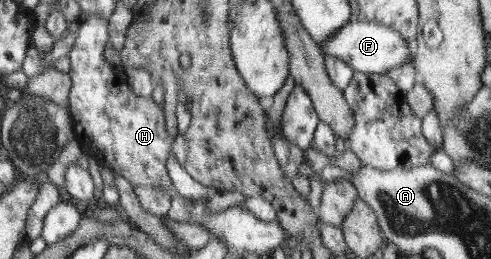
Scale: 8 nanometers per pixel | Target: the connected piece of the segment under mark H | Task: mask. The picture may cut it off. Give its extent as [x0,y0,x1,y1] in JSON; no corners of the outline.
[68,16,173,191]

